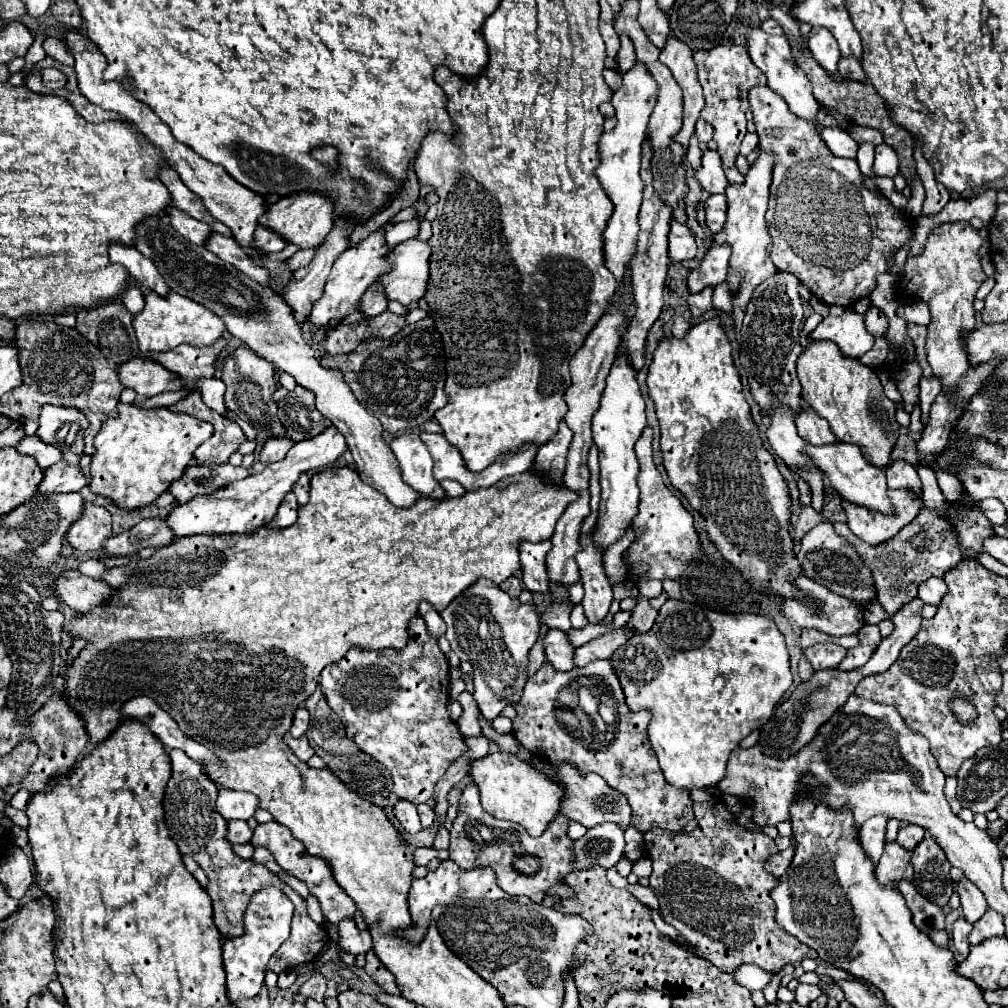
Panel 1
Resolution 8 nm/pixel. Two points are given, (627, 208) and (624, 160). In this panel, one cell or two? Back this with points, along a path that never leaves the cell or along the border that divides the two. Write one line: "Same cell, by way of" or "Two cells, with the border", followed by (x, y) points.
Same cell, by way of (621, 183)

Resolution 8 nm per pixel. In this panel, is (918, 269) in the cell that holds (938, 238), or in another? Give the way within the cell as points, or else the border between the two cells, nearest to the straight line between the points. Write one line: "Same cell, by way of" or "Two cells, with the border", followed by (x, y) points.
Same cell, by way of (931, 255)

